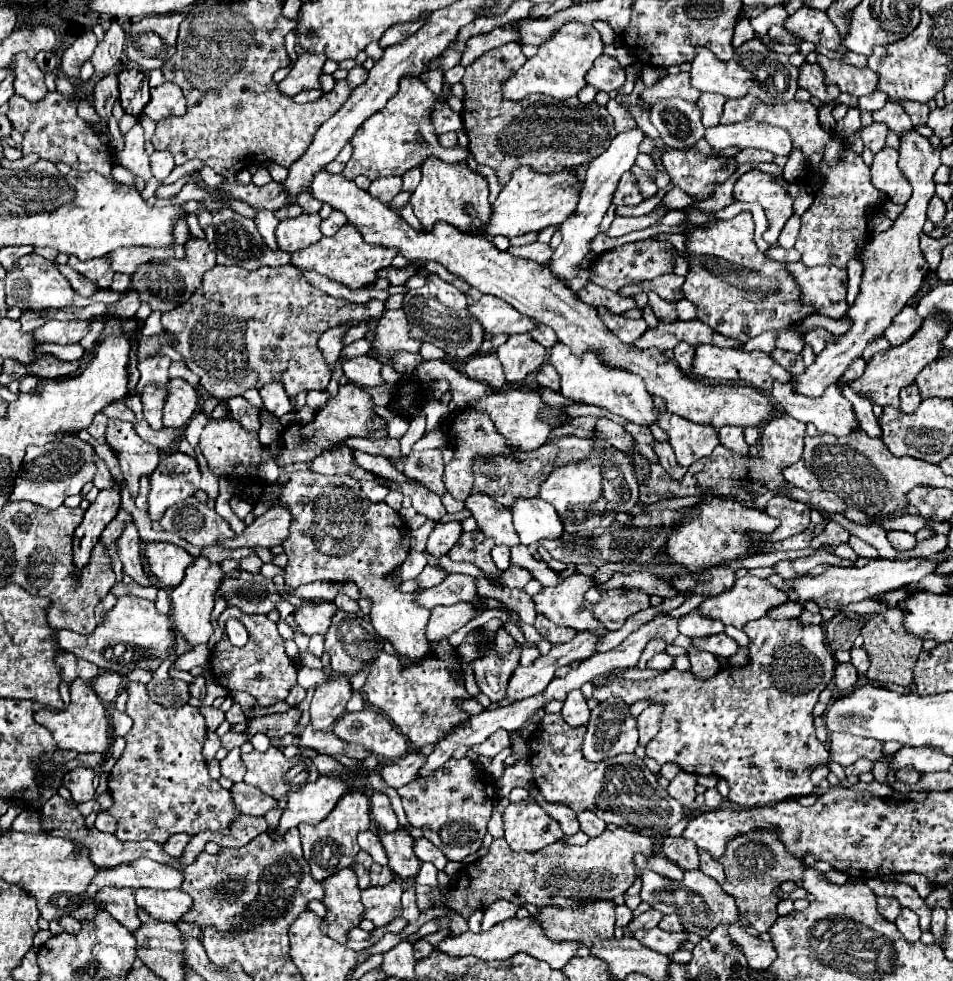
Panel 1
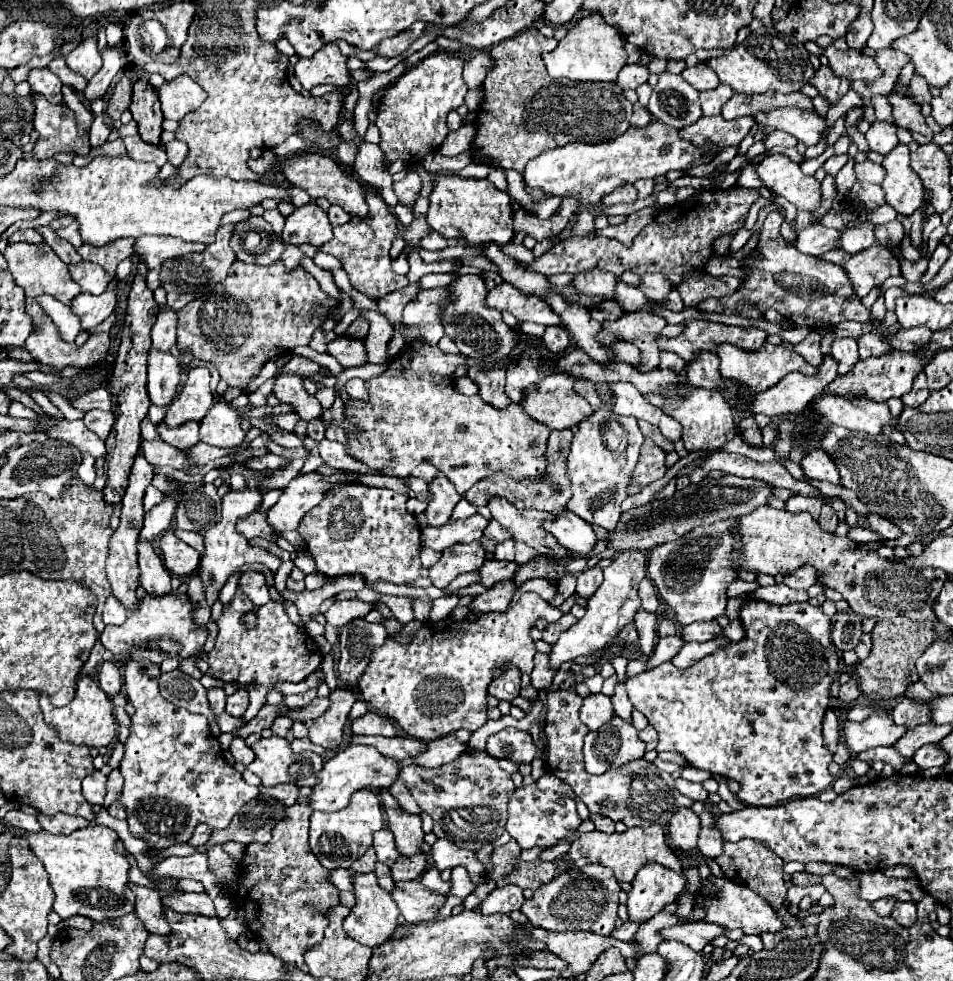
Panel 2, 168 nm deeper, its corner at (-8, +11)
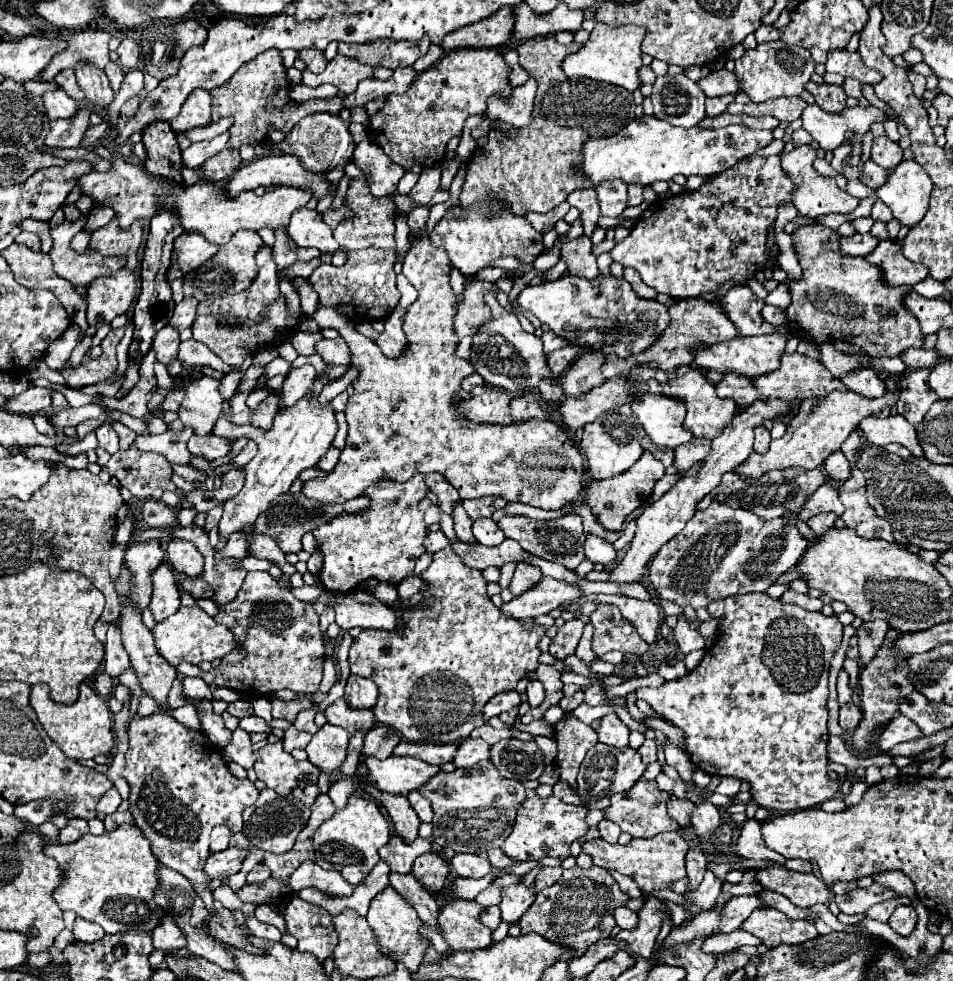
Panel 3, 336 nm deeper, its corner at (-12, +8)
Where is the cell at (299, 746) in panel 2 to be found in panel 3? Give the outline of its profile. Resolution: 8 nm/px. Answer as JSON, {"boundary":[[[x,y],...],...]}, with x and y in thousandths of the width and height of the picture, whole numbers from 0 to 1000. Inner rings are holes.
{"boundary":[[[304,739],[304,741],[298,745],[298,753],[296,753],[296,757],[298,757],[300,766],[304,768],[304,766],[311,764],[311,761],[319,764],[321,757],[323,757],[325,753],[327,753],[327,749],[323,749],[323,747],[315,747],[315,745],[311,745],[308,739]]]}

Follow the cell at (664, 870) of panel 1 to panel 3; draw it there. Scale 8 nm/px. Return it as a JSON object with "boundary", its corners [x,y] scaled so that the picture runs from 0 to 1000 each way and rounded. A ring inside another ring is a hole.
{"boundary":[[[678,914],[678,920],[674,925],[674,929],[669,931],[669,947],[663,949],[651,949],[644,959],[655,959],[659,961],[657,971],[661,971],[663,976],[674,976],[674,978],[682,978],[684,973],[684,965],[686,959],[693,951],[697,933],[693,931],[693,925],[697,925],[697,920],[688,914]]]}

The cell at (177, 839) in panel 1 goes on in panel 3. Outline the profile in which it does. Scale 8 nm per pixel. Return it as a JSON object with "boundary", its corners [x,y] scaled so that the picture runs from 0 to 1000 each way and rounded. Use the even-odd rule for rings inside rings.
{"boundary":[[[233,841],[225,843],[225,847],[222,847],[220,867],[235,867],[235,865],[239,865],[239,857],[241,857],[241,853],[243,853],[243,847],[241,847],[239,843],[233,843]]]}

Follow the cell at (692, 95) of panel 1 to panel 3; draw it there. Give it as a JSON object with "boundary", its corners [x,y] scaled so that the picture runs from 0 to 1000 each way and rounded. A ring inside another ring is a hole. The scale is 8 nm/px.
{"boundary":[[[762,68],[749,70],[741,81],[735,81],[732,87],[737,89],[737,93],[743,99],[756,99],[756,97],[762,97],[762,95],[774,95],[776,93],[772,74],[764,72]]]}

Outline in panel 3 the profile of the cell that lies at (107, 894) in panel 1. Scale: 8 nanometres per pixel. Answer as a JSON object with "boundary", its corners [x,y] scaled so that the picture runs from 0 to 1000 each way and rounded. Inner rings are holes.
{"boundary":[[[172,933],[170,941],[159,949],[159,957],[162,957],[162,965],[170,967],[174,971],[189,969],[195,965],[195,955],[189,949],[189,945],[185,943],[180,933]]]}

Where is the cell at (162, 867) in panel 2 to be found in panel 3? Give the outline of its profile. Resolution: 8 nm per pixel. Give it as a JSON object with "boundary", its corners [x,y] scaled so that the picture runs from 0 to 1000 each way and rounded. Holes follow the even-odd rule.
{"boundary":[[[239,863],[237,867],[222,870],[220,876],[216,878],[216,892],[222,896],[233,896],[250,890],[254,886],[254,878],[260,874],[260,865],[250,865],[250,863]]]}

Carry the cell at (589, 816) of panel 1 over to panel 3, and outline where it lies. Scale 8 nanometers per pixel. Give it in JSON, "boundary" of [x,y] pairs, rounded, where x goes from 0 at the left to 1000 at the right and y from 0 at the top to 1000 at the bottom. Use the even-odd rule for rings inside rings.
{"boundary":[[[634,835],[634,837],[627,839],[627,845],[630,845],[630,853],[632,853],[634,857],[638,857],[638,859],[646,859],[646,857],[648,857],[651,843],[648,843],[644,837]]]}

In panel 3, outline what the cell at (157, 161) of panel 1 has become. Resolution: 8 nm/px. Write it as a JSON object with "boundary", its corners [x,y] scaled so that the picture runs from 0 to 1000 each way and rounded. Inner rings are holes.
{"boundary":[[[233,136],[220,144],[210,144],[210,146],[201,146],[197,152],[191,152],[191,164],[195,170],[210,170],[216,162],[225,160],[227,156],[231,156],[235,152],[235,148],[239,146],[239,136]]]}

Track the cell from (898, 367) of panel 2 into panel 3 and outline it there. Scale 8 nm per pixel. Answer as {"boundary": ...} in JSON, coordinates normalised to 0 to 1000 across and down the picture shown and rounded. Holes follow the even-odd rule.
{"boundary":[[[873,399],[850,419],[850,411],[842,411],[839,419],[829,427],[825,443],[821,448],[814,448],[808,452],[808,458],[797,464],[797,462],[787,462],[783,472],[774,474],[770,480],[781,486],[781,488],[795,488],[802,482],[810,478],[827,478],[827,476],[842,476],[842,478],[856,478],[860,476],[867,466],[875,460],[881,458],[886,448],[902,433],[902,429],[915,421],[921,421],[928,413],[936,413],[942,407],[942,399],[938,403],[930,403],[925,407],[905,407],[902,403],[894,399]]]}

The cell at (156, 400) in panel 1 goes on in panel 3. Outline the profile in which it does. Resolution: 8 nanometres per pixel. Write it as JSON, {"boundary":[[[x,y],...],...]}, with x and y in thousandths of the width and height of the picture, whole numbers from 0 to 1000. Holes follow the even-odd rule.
{"boundary":[[[174,331],[170,333],[164,341],[162,341],[162,350],[159,350],[159,356],[164,360],[164,366],[172,372],[176,372],[180,366],[185,366],[187,362],[187,352],[189,352],[189,339]]]}

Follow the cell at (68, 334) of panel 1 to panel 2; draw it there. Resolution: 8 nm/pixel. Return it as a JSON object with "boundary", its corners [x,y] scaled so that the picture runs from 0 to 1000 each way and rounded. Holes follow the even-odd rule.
{"boundary":[[[111,296],[105,302],[84,300],[76,308],[76,318],[84,324],[86,336],[99,336],[122,314],[122,296]]]}

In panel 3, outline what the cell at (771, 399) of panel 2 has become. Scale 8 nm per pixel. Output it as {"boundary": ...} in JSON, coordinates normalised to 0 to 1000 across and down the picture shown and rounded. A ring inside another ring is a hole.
{"boundary":[[[812,407],[795,409],[795,411],[779,417],[768,427],[766,435],[762,435],[762,439],[758,439],[758,443],[747,450],[745,462],[739,466],[735,480],[730,484],[711,488],[711,492],[703,501],[699,501],[690,511],[680,515],[680,519],[676,519],[676,523],[669,527],[669,539],[667,539],[667,545],[665,545],[665,549],[661,554],[661,560],[657,562],[655,570],[646,576],[646,580],[640,584],[640,592],[646,592],[646,594],[665,594],[665,592],[669,592],[676,586],[680,572],[688,566],[688,562],[701,549],[705,549],[707,545],[711,545],[711,541],[718,539],[718,535],[728,525],[730,515],[749,496],[753,496],[758,484],[764,482],[764,480],[770,480],[776,472],[781,472],[785,468],[785,464],[789,462],[789,437],[800,433],[802,427],[816,427],[816,425],[825,423],[827,419],[829,419],[829,415],[825,415],[825,411],[812,411]]]}

